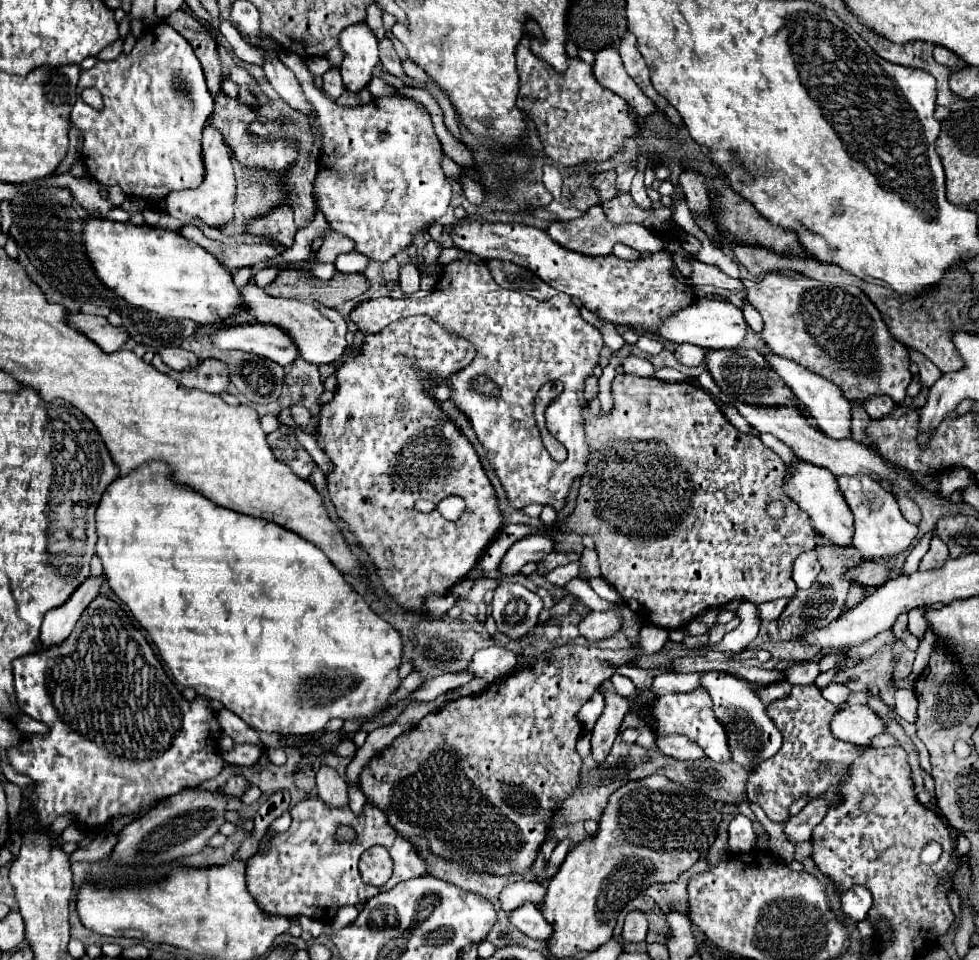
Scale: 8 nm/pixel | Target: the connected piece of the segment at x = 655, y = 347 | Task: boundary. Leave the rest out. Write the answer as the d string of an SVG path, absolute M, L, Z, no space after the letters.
M641 335L641 337L639 337L639 341L637 341L637 347L639 347L641 351L651 353L651 355L655 355L655 353L661 353L661 351L663 351L663 343L661 343L661 341L657 341L657 339L653 339L653 337L649 337L649 335Z

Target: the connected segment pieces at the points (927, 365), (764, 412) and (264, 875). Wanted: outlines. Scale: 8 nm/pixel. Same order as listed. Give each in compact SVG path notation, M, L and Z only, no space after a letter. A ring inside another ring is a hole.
M911 349L911 361L919 365L919 375L921 375L919 381L921 381L921 385L931 387L931 385L941 377L941 371L939 371L927 357L923 357L921 353L917 353L917 351L913 351L913 349Z
M709 371L701 373L697 381L699 381L699 385L701 385L707 393L711 393L717 401L721 401L721 403L725 403L725 405L733 405L733 407L739 411L739 415L743 415L753 429L757 429L759 433L771 433L771 435L779 437L783 443L787 443L787 445L795 451L795 455L797 455L801 461L805 461L805 463L813 463L813 465L817 465L817 467L825 467L825 469L829 469L835 477L869 473L869 475L873 475L873 479L879 479L879 477L889 477L891 481L895 479L895 471L889 469L875 451L871 451L869 447L865 447L865 445L861 445L861 443L857 443L857 441L853 441L853 439L835 441L835 439L825 437L825 435L813 425L813 421L811 421L811 419L805 419L793 405L767 407L767 405L745 405L745 403L741 403L741 401L733 401L731 397L725 397L725 395L721 393L721 389L717 389L717 383L713 381L713 377L711 377Z
M307 797L291 809L291 815L293 815L291 827L285 833L271 835L267 849L255 853L247 861L245 877L249 895L255 897L259 909L265 911L265 915L277 917L305 915L323 923L331 923L335 911L341 905L367 903L371 897L389 891L401 881L427 875L427 861L421 859L415 845L389 825L381 809L369 803L365 803L361 815L355 815L349 809L349 805L345 805L345 809L331 809L319 797ZM340 825L355 829L353 841L343 843L337 841L335 826L337 828ZM373 845L387 847L395 861L391 879L381 887L363 883L357 869L361 853Z

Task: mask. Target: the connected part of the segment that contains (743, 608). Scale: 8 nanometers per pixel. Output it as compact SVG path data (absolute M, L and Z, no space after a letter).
M743 601L737 609L737 617L741 619L739 627L733 629L731 633L727 633L723 637L723 641L713 647L711 651L725 651L725 653L741 653L745 647L749 647L749 643L757 637L759 633L759 613L757 613L757 605L755 603L747 603Z

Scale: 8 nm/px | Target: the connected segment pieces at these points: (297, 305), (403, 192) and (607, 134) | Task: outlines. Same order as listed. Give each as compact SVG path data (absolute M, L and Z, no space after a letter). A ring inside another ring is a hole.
M253 281L247 283L243 289L245 309L259 321L259 323L273 323L285 329L297 343L301 357L313 365L327 365L337 359L347 349L347 321L337 309L329 309L313 299L275 299L259 289Z
M281 49L279 57L295 73L305 91L305 97L317 113L317 117L311 121L311 133L323 137L323 151L319 157L315 191L325 219L335 231L355 243L353 249L357 253L373 261L389 261L395 253L409 247L417 233L425 231L431 221L439 219L447 211L453 195L451 185L439 165L441 143L433 131L429 113L417 101L399 97L383 97L359 107L339 107L325 93L321 93L321 89L315 87L313 75L299 55Z
M523 39L517 47L516 62L519 77L527 79L521 81L521 96L518 96L516 106L533 120L539 129L543 149L553 161L561 165L607 161L625 139L639 133L639 125L629 117L625 101L613 91L605 91L597 83L591 67L581 59L569 59L567 73L559 75L547 63L537 59L529 49L529 41ZM521 68L525 68L525 72L521 72Z

